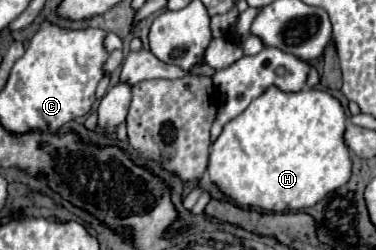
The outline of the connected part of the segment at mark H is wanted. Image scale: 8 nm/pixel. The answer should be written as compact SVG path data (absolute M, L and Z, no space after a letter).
M269 87L263 95L253 99L249 107L231 119L221 135L213 141L209 153L209 177L213 185L239 207L253 207L265 211L303 211L313 207L321 197L345 185L351 177L349 149L341 141L345 131L345 111L341 103L327 91L303 89L299 93L285 93Z

